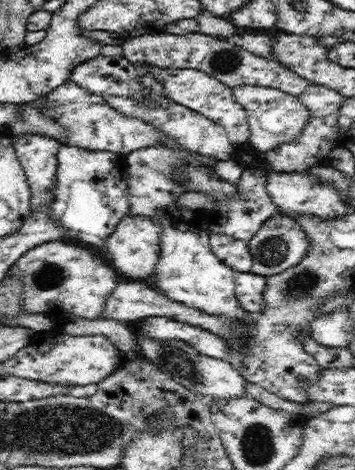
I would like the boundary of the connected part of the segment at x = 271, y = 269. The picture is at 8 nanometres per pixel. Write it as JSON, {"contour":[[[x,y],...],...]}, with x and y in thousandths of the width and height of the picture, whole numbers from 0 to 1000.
{"contour":[[[777,453],[758,462],[704,506],[699,530],[710,545],[707,579],[730,587],[763,587],[834,564],[862,538],[859,496],[831,477],[811,453]]]}

